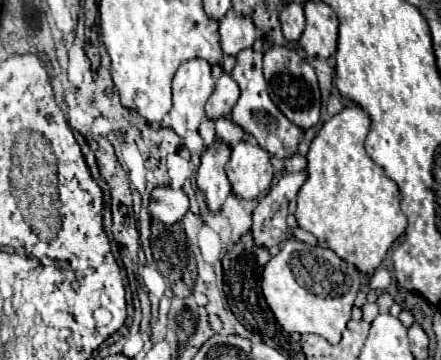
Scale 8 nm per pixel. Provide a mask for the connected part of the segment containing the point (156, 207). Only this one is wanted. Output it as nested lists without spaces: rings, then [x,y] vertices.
[[[169,185],[155,187],[149,201],[151,217],[157,217],[165,225],[173,225],[185,217],[189,211],[189,199],[183,191],[175,191]]]

